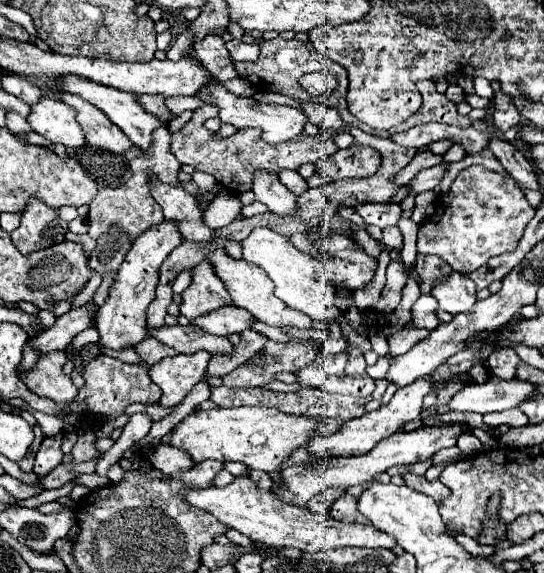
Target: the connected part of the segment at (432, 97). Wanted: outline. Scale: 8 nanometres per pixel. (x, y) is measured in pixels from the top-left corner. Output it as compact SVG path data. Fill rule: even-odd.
M420 81L418 91L422 93L424 103L408 121L402 123L400 131L406 131L410 127L424 125L424 123L430 123L430 121L438 121L438 123L446 123L446 125L456 125L460 129L468 129L472 125L472 121L468 117L458 115L454 101L450 101L446 95L436 91L434 81Z

